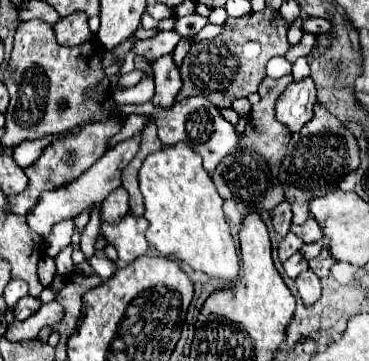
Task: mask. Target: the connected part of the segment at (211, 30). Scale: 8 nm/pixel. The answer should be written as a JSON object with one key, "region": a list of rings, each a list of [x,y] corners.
{"region":[[[207,24],[201,31],[199,31],[197,34],[195,34],[194,43],[195,42],[201,42],[201,40],[211,39],[214,38],[217,35],[220,35],[224,30],[223,26],[215,26],[213,24]]]}

